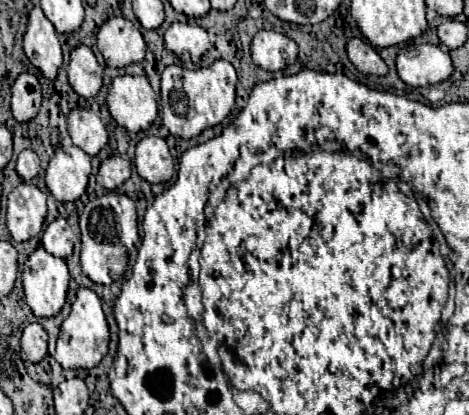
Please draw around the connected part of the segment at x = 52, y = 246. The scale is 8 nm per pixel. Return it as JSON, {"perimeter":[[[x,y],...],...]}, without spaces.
{"perimeter":[[[56,218],[50,222],[42,234],[42,246],[60,258],[66,258],[72,254],[74,248],[74,234],[64,218]]]}

